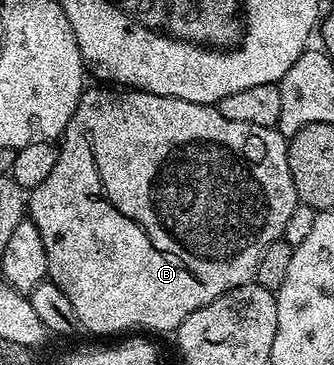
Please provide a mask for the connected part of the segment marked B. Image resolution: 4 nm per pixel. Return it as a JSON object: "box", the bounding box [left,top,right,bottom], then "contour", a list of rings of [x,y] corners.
{"box":[26,85,298,335],"contour":[[[96,85],[100,87],[85,86],[84,92],[80,95],[78,105],[74,109],[74,113],[70,117],[70,121],[66,125],[64,134],[59,140],[58,146],[58,162],[54,164],[54,170],[47,175],[46,181],[42,181],[42,185],[31,188],[30,194],[26,199],[26,211],[32,219],[34,225],[38,227],[38,233],[41,234],[42,242],[45,246],[46,261],[48,262],[47,278],[51,282],[58,285],[58,289],[62,289],[62,293],[66,293],[66,297],[70,300],[70,305],[74,305],[74,313],[78,313],[78,321],[81,328],[86,332],[93,331],[96,335],[112,335],[115,331],[124,331],[120,333],[132,333],[135,327],[141,327],[141,332],[152,333],[148,331],[168,331],[175,332],[182,321],[186,321],[186,317],[190,317],[190,313],[194,313],[198,309],[202,309],[202,305],[210,305],[210,301],[214,301],[218,297],[222,297],[222,293],[226,293],[230,289],[234,289],[243,283],[253,282],[256,266],[258,265],[258,257],[262,257],[262,249],[266,249],[266,245],[270,245],[270,241],[281,238],[286,229],[286,221],[289,220],[291,213],[294,212],[298,200],[296,198],[296,190],[294,189],[294,177],[290,177],[290,161],[288,160],[288,139],[276,127],[263,127],[262,125],[246,125],[246,121],[229,121],[226,117],[222,117],[219,106],[209,105],[206,103],[195,103],[194,101],[182,101],[174,97],[166,97],[165,95],[155,95],[149,91],[134,91],[131,89],[121,89],[116,85]]]}

